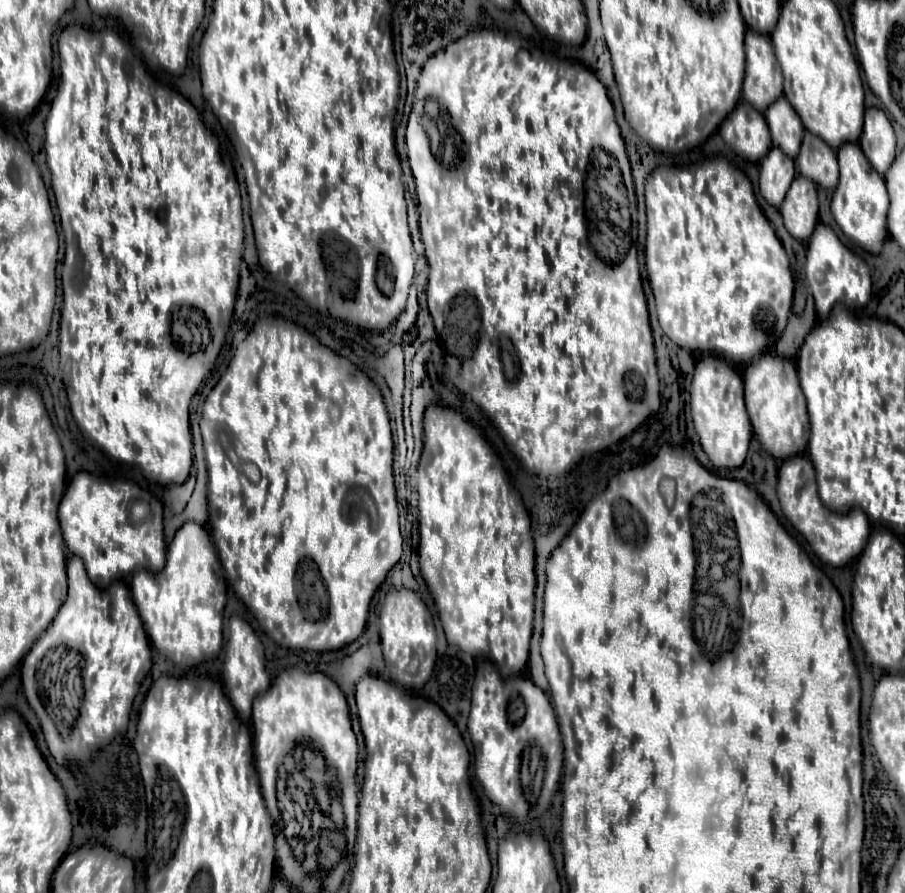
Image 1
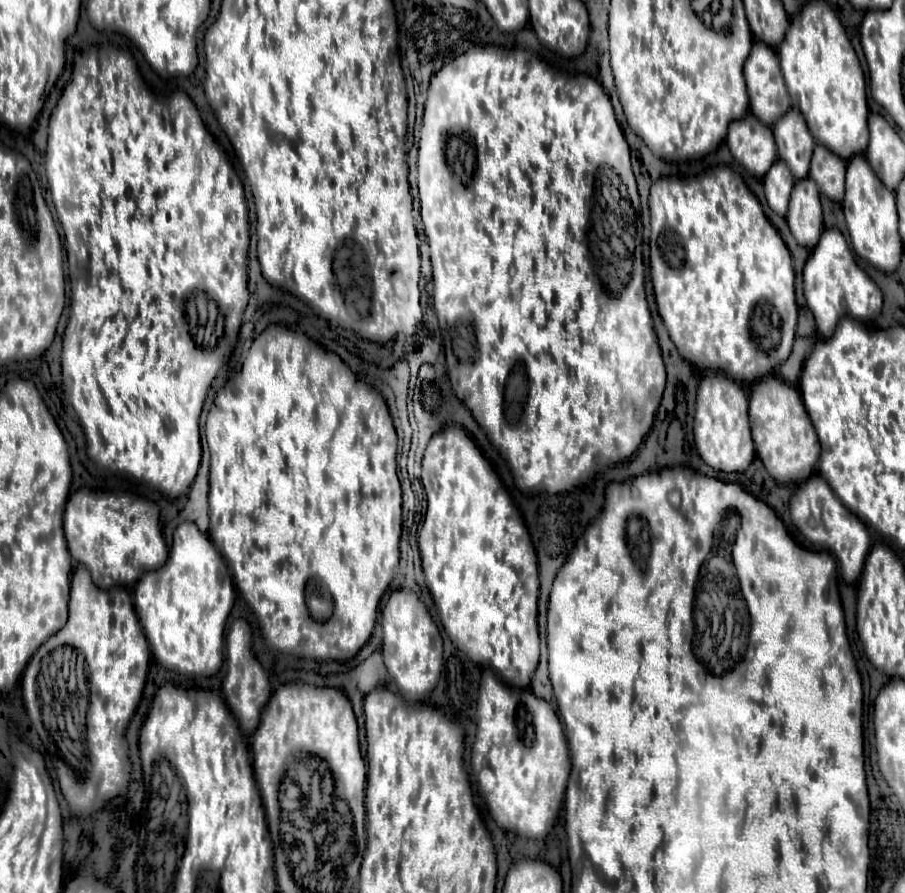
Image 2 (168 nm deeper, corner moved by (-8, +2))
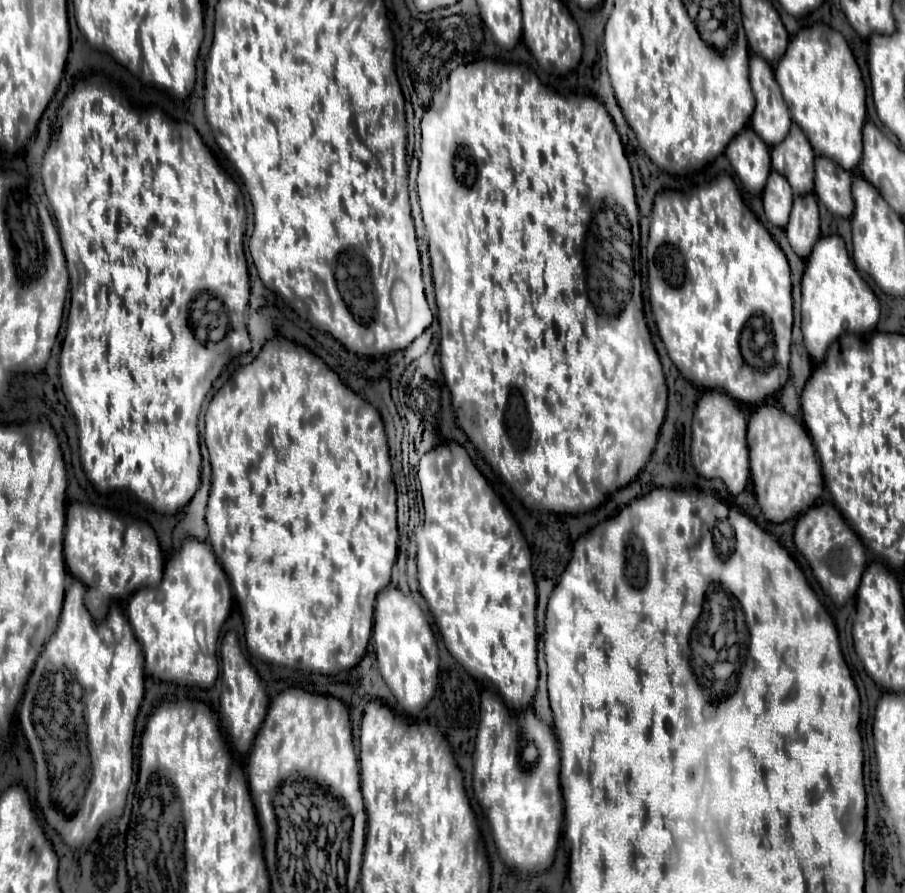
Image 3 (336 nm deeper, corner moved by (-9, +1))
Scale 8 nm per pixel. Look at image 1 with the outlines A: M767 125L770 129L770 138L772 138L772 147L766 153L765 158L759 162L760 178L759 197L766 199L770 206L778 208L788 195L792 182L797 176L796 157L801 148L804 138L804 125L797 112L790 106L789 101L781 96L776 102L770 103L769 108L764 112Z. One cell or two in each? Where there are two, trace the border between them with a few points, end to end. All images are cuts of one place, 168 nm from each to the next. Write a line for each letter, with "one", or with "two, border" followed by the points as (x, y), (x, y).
A: two, border (772, 146), (776, 146), (784, 154), (795, 160)

